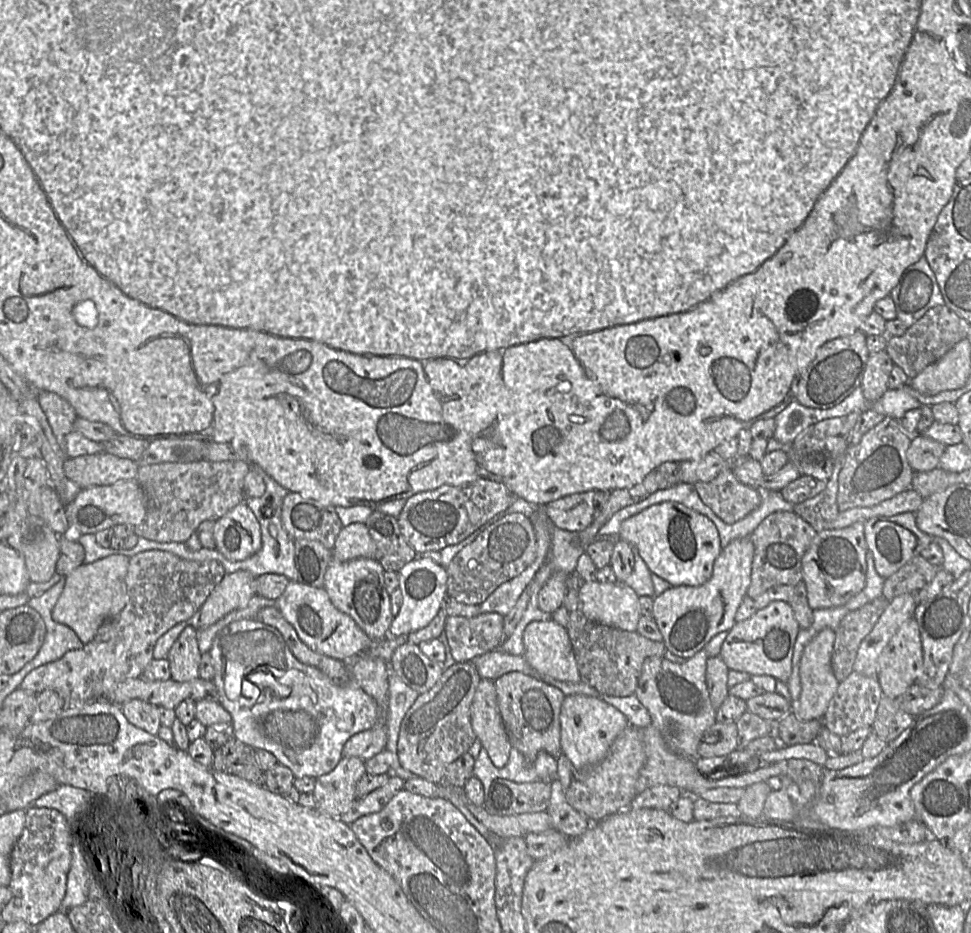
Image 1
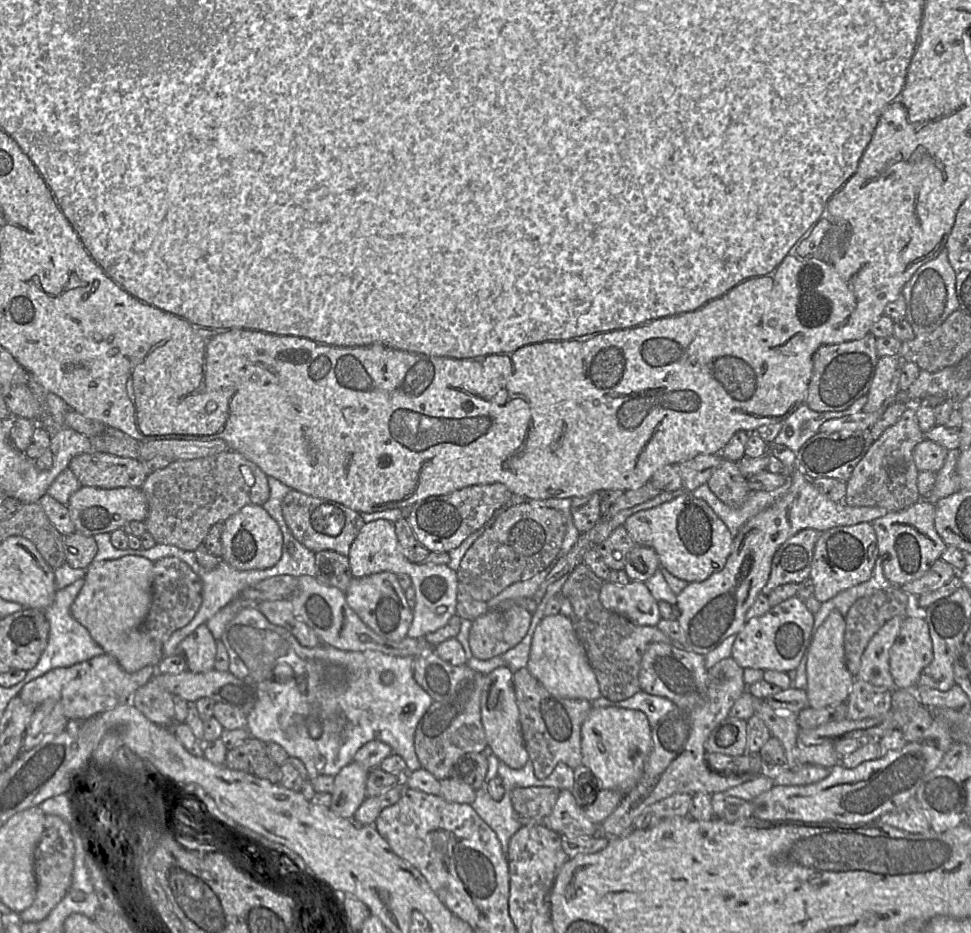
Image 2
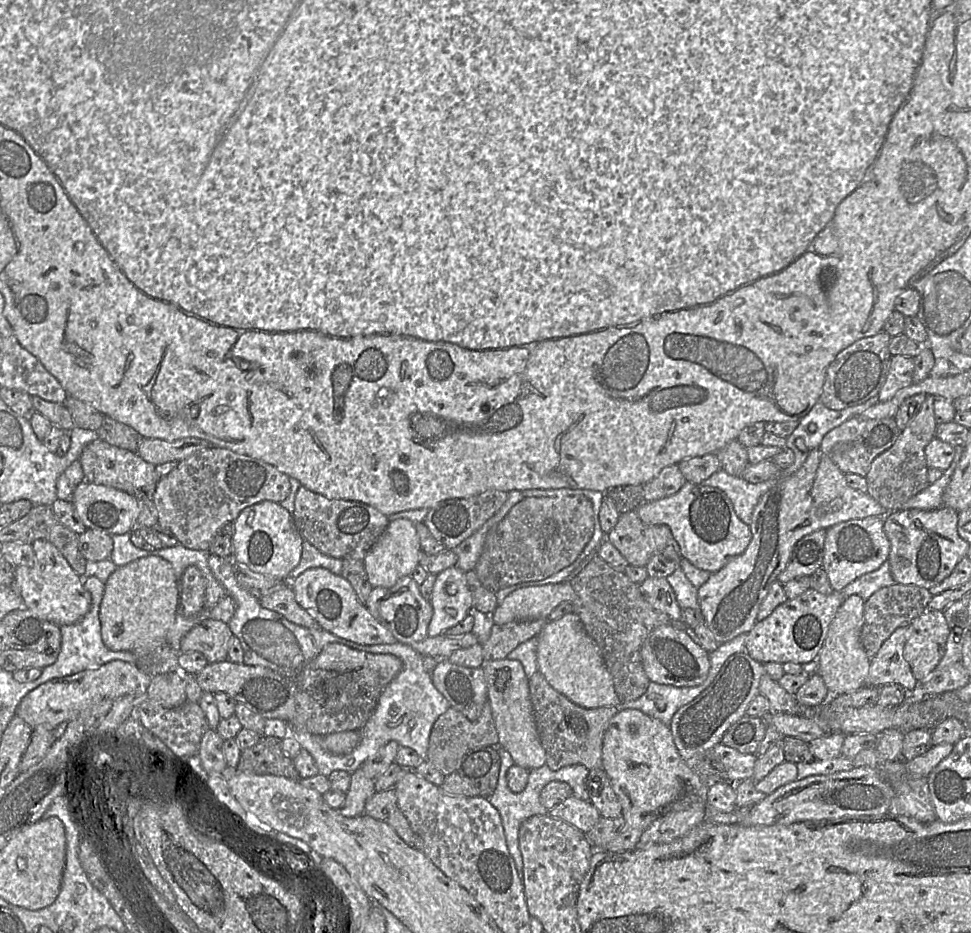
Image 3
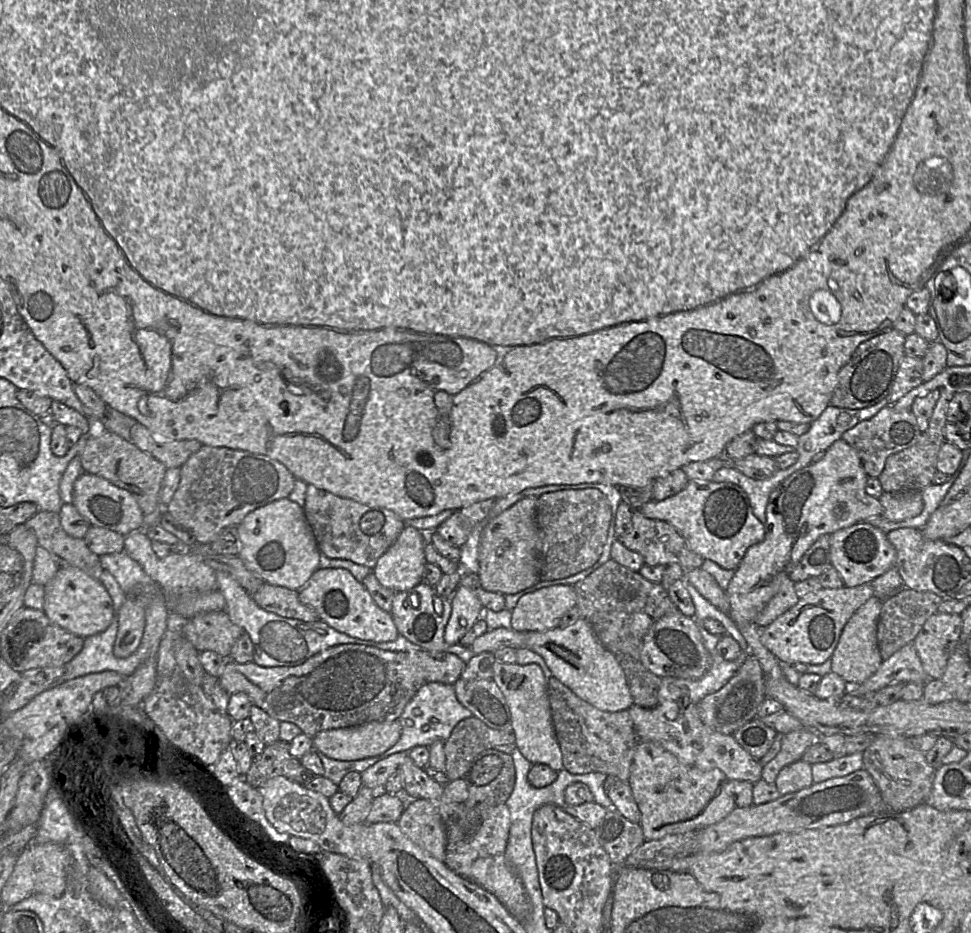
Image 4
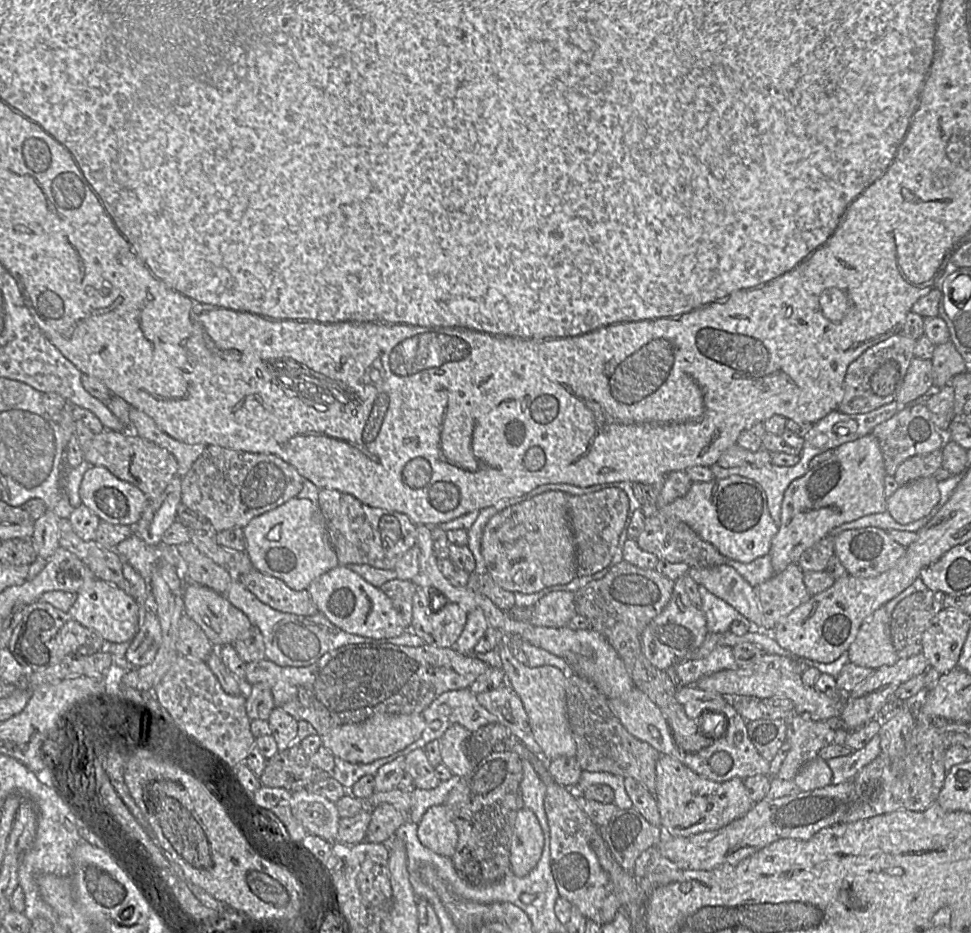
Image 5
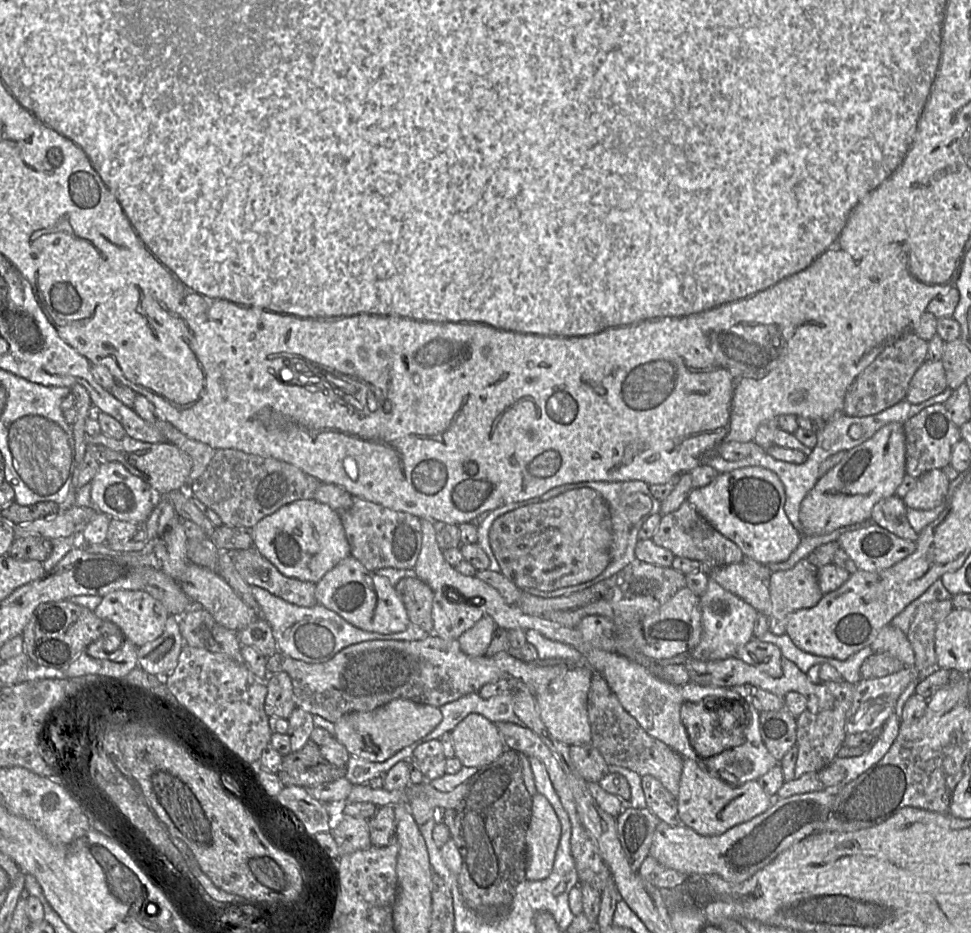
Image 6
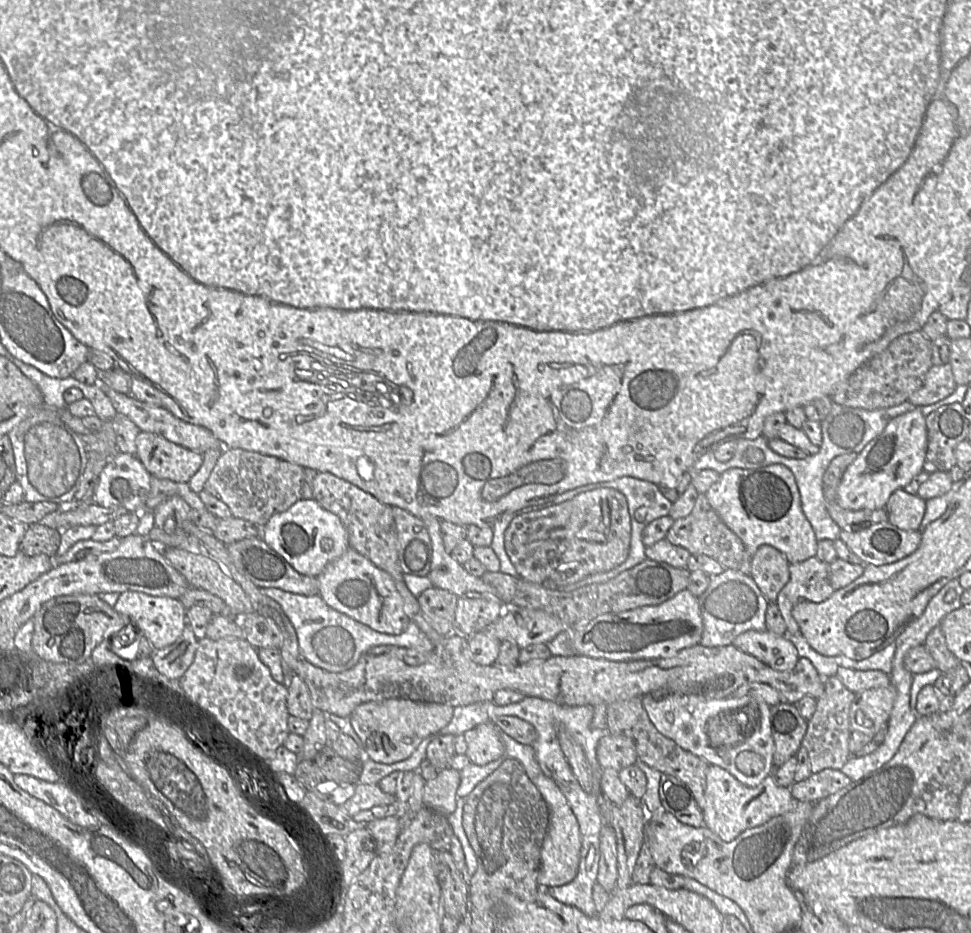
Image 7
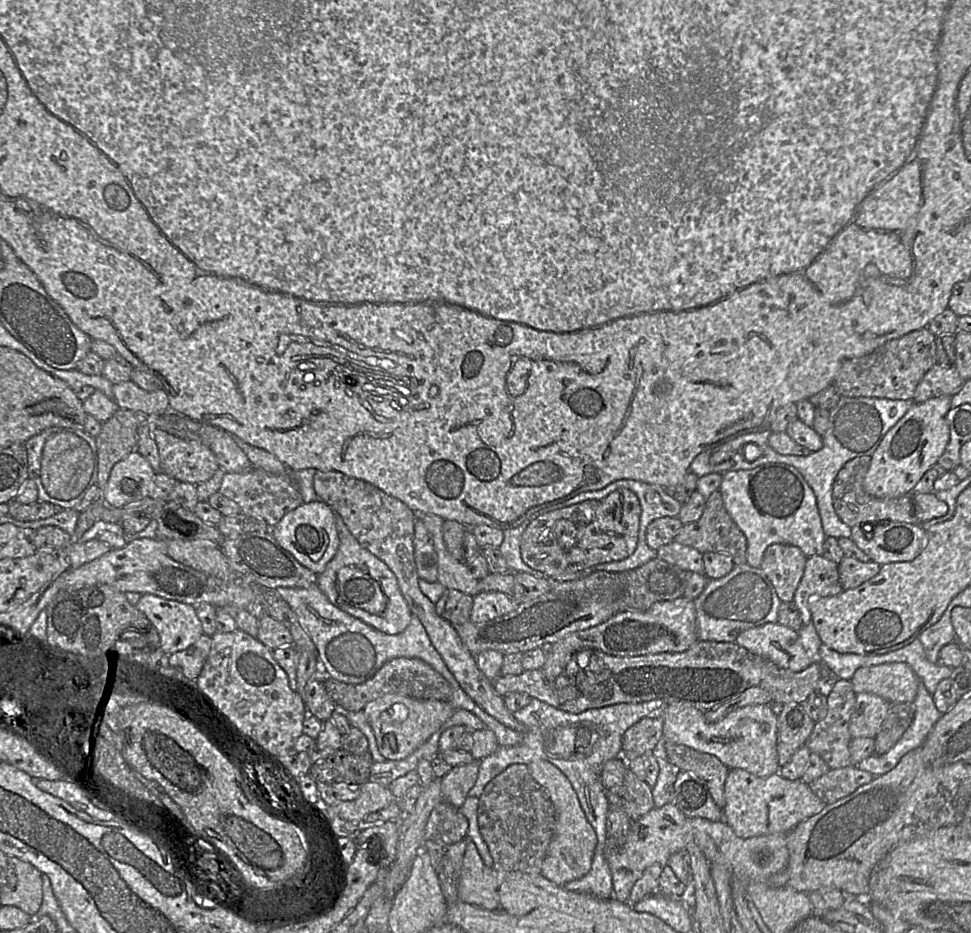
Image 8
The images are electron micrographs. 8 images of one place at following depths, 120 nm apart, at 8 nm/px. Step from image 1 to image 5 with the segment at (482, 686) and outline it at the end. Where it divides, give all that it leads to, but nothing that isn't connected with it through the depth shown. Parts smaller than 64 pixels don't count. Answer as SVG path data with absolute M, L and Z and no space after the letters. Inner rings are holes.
M504 636L504 642L497 649L498 667L505 673L506 684L509 685L521 699L527 713L529 725L534 741L540 748L541 756L547 761L557 757L571 757L576 754L576 743L570 731L566 714L566 675L554 666L530 667L518 661L510 652L508 638Z

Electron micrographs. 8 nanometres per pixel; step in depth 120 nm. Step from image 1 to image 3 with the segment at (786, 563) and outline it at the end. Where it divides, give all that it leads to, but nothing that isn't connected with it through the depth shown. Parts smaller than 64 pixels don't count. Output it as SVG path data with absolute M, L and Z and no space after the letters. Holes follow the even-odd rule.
M825 530L801 538L795 545L785 569L777 577L782 585L800 576L810 576L822 568Z

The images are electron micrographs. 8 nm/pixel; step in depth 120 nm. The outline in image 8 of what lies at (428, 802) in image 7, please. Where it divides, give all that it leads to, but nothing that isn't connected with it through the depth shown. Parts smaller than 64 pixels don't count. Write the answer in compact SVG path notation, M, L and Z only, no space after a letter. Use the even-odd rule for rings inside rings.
M474 759L469 764L452 767L440 779L442 802L447 802L456 808L460 808L469 796L468 793L477 780L479 765L480 761Z

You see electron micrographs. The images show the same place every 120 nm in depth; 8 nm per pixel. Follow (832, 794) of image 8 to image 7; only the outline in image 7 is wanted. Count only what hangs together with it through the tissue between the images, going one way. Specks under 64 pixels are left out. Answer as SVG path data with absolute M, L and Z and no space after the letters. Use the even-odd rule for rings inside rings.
M824 769L803 781L793 783L790 790L797 801L816 803L851 783L852 780L841 770Z

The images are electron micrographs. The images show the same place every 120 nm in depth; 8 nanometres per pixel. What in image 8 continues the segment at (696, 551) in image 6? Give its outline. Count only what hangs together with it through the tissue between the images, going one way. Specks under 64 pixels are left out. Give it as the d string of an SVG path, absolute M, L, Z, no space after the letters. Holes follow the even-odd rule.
M719 490L713 492L706 499L701 517L697 521L683 524L674 540L683 545L691 546L701 553L726 553L732 557L735 565L746 562L747 539L727 512Z

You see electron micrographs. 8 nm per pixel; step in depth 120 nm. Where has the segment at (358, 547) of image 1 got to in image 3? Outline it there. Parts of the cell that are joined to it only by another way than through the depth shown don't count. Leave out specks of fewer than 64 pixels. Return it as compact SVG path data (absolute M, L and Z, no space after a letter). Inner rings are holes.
M408 519L391 520L363 559L370 584L373 587L389 588L395 585L400 578L411 576L419 565L421 552L415 524Z

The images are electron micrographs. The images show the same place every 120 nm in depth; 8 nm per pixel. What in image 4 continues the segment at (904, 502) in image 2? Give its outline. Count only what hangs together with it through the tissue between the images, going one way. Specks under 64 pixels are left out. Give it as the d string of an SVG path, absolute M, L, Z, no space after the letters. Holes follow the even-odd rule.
M944 388L938 390L940 391L939 399L934 407L928 427L922 432L918 442L887 458L884 469L878 477L884 492L921 491L932 484L934 474L937 471L938 453L941 445L946 441L944 436L944 428L947 424L946 412L948 404L954 396L953 392Z

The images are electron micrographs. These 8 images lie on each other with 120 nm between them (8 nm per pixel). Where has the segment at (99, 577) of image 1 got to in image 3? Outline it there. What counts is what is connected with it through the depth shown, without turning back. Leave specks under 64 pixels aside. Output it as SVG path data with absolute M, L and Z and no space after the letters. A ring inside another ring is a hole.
M147 556L120 566L105 581L104 595L99 608L102 640L111 651L133 653L136 656L137 667L151 677L181 670L177 651L167 644L167 633L176 619L178 607L178 581L170 562L157 556Z

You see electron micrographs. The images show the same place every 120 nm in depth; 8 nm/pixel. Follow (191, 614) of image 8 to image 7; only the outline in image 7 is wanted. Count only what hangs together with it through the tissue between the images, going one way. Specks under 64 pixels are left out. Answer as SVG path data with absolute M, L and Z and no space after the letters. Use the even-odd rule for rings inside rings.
M126 591L119 594L113 608L130 619L138 634L144 636L154 650L162 649L174 643L186 626L187 609L176 598Z

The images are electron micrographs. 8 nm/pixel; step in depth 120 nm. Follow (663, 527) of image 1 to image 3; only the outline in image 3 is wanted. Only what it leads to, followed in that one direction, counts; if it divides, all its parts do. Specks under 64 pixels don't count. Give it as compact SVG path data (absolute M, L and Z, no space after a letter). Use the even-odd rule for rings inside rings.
M686 482L672 496L644 502L636 513L646 525L666 525L679 545L682 559L711 574L743 553L751 541L749 525L736 515L727 495L715 487Z

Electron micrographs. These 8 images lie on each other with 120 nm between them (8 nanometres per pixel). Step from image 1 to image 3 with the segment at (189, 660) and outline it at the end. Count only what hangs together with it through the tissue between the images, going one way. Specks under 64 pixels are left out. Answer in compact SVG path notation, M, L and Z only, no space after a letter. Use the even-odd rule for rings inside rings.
M206 619L189 630L180 641L179 651L200 652L209 663L227 660L230 642L236 638L228 623Z

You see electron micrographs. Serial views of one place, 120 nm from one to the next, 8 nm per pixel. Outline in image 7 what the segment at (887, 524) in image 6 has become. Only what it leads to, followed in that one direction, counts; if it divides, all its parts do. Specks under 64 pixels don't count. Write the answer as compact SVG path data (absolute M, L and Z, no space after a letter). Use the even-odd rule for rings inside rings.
M897 489L890 495L884 508L888 514L888 522L902 530L913 531L919 528L923 519L926 500Z

